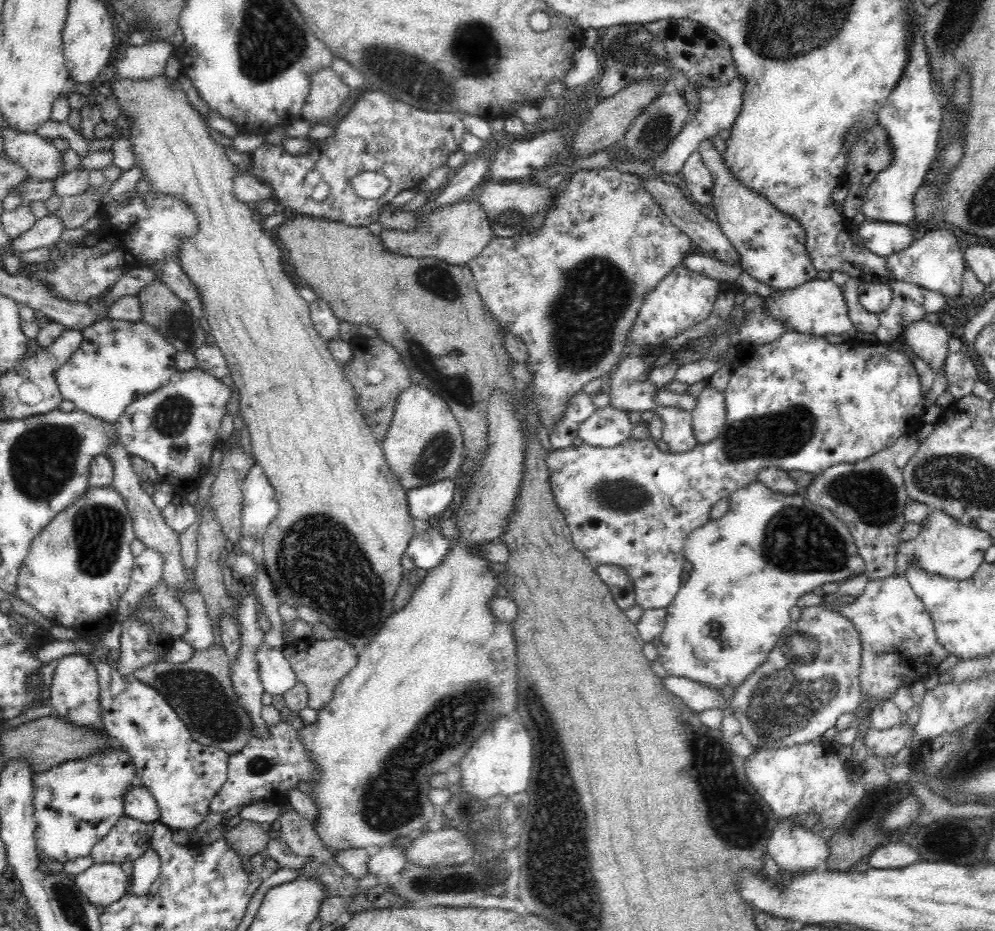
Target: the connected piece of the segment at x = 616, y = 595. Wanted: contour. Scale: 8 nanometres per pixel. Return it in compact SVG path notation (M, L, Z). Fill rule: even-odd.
M612 564L595 565L600 579L608 586L617 606L627 610L636 604L636 586L630 575L621 566Z

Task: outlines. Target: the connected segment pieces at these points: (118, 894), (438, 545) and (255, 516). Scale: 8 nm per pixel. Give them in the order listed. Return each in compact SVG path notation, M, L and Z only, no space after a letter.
M94 863L73 879L88 903L103 908L120 900L128 884L128 875L122 871L121 864L115 863Z
M428 529L413 535L405 554L413 560L416 567L429 571L447 557L450 549L450 541L438 529Z
M255 463L243 480L241 537L262 541L278 512L279 504L274 487L264 469Z

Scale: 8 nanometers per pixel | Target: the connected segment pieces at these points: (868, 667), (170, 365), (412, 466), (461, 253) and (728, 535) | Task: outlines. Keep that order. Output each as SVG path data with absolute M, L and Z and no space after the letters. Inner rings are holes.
M905 576L869 580L862 596L852 604L835 604L846 619L857 628L862 640L862 660L859 679L863 698L855 710L858 722L864 717L868 698L891 699L898 686L911 687L914 682L931 683L937 666L947 656L938 644L934 627L922 602L916 597Z
M106 316L85 328L82 334L84 340L80 348L73 353L68 362L60 364L60 368L56 368L51 376L57 383L62 400L74 402L76 410L102 419L104 422L115 424L129 404L164 387L177 371L175 348L163 338L163 335L141 320L138 322L112 320Z
M411 384L410 388L400 393L390 428L381 447L390 471L406 492L444 479L459 479L462 460L460 425L446 403L422 386Z
M466 199L455 205L431 212L412 230L382 229L380 239L393 254L412 258L444 260L450 265L466 266L480 255L493 238L486 211L476 200Z
M756 481L729 497L729 509L721 518L700 525L686 537L683 553L692 570L666 609L667 623L660 635L662 644L657 646L656 658L668 675L688 678L720 692L727 685L736 690L764 664L785 628L793 622L791 610L802 596L818 586L839 584L866 572L847 524L833 511L810 503L804 491L786 496Z

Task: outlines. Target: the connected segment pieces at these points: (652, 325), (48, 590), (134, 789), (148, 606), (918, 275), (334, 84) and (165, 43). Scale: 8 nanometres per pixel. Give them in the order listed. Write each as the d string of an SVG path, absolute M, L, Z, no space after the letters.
M680 263L649 292L640 307L635 323L630 331L630 342L638 346L663 344L669 338L678 336L694 324L708 318L716 298L720 293L720 283L696 272Z
M112 485L89 486L78 500L58 512L32 541L18 568L16 595L51 620L53 625L71 628L80 636L101 636L116 623L119 602L130 586L135 561L130 543L134 539L132 517L120 493Z
M130 784L122 796L126 816L136 820L153 823L159 820L158 805L152 793L140 784Z
M150 590L139 599L139 606L135 612L121 625L119 636L120 658L118 658L118 662L117 659L116 662L113 662L113 666L124 677L124 681L128 681L128 683L134 679L135 672L139 668L156 662L169 662L168 652L174 644L173 638L169 638L169 634L155 632L154 627L148 621L144 621L144 617L142 617L146 610L154 610L154 608L156 608L156 599L154 599L152 590Z
M946 225L935 227L918 238L915 237L908 248L885 257L884 261L888 273L896 280L917 284L950 300L956 301L961 296L965 260L960 252L958 240L952 236L950 227Z
M322 66L308 74L308 96L301 111L302 119L317 123L330 119L344 103L349 86L332 70L331 66Z
M160 38L142 46L125 42L120 48L118 58L114 58L115 76L132 80L158 76L165 70L168 58L173 56L175 51L176 46L167 38Z

